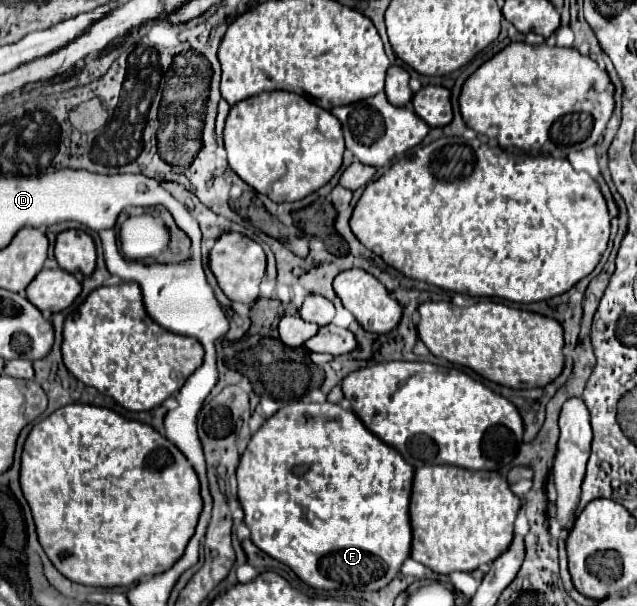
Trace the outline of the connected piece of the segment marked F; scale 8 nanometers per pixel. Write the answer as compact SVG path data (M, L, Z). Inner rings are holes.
M294 402L294 404L284 406L278 414L268 418L260 426L260 430L252 436L252 440L248 442L248 446L246 446L246 450L240 458L236 478L238 478L238 498L240 498L240 504L242 504L242 510L244 510L244 522L252 532L252 542L260 550L264 550L266 554L276 558L278 562L290 566L300 580L304 580L308 586L312 586L316 590L350 590L350 588L382 590L398 576L404 560L410 558L412 526L410 526L408 506L410 506L410 492L412 492L412 480L414 480L414 466L408 464L400 456L400 452L396 452L392 446L388 446L380 438L376 438L352 410L346 410L340 404L332 404L332 402L322 404ZM297 465L308 466L308 470L302 476L297 476L292 471Z

